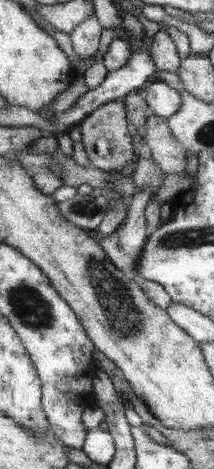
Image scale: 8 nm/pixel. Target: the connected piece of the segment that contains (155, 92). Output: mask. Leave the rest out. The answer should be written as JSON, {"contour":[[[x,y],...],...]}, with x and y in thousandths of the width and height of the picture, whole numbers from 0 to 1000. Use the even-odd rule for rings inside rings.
{"contour":[[[720,168],[668,192],[692,239],[762,252],[804,249],[846,228],[846,196],[780,177]]]}

